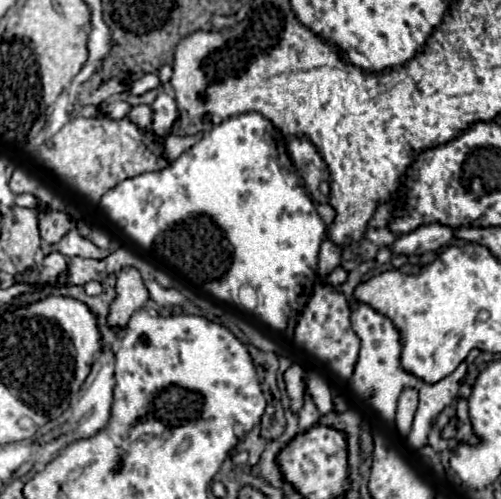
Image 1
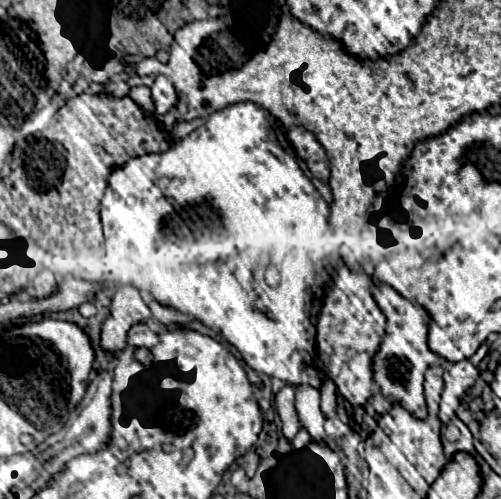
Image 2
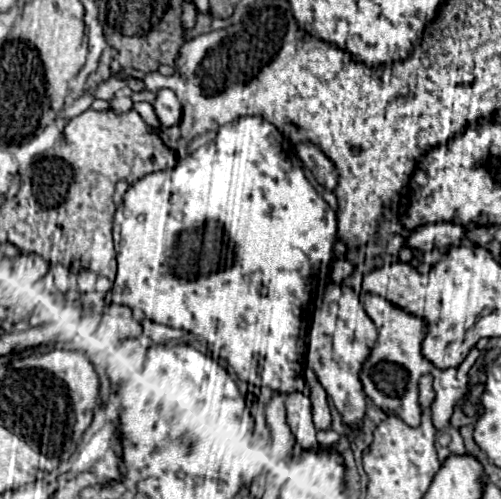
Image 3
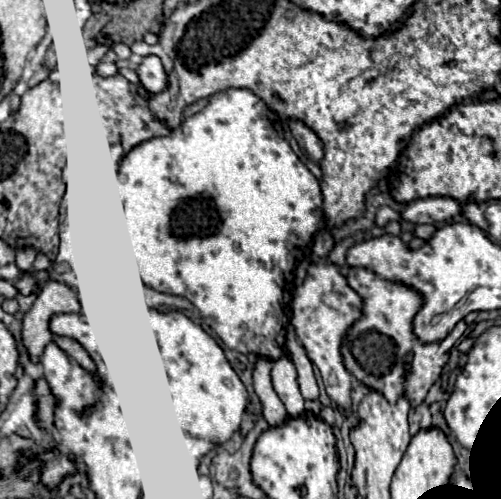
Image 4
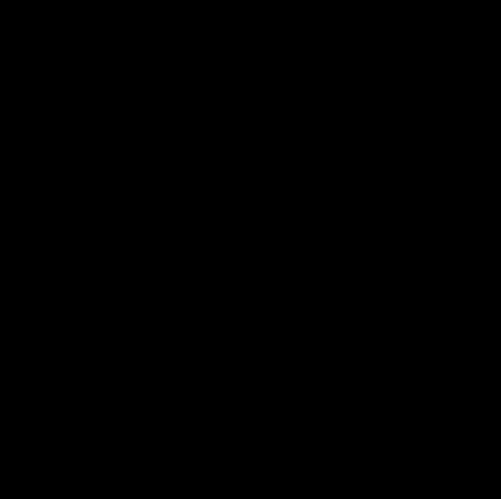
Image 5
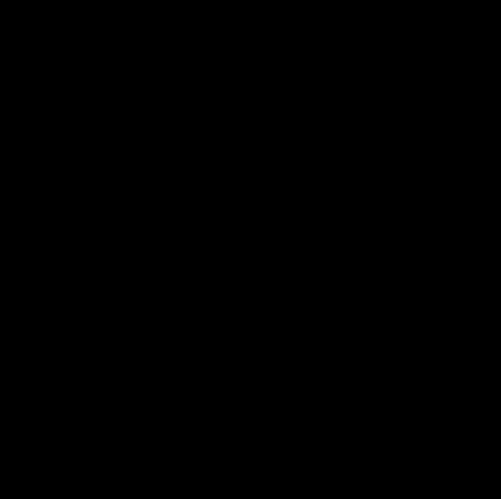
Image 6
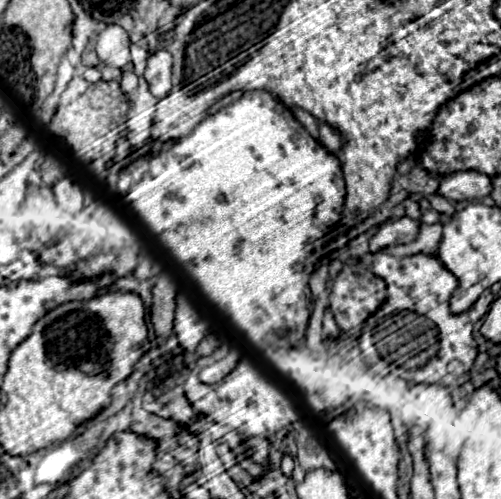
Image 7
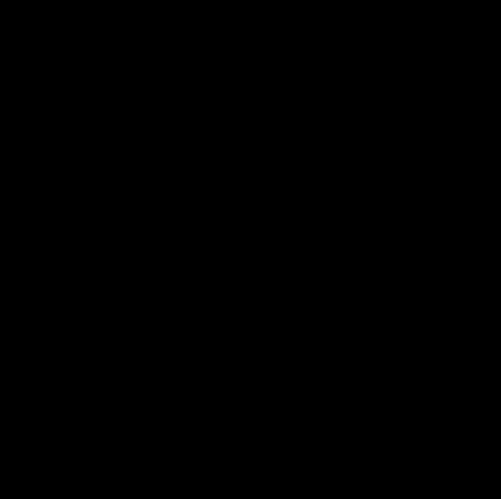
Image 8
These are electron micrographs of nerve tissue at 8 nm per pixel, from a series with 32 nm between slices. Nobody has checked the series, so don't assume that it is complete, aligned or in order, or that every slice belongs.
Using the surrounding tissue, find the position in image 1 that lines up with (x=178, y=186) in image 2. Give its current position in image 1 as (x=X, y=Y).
(x=174, y=205)

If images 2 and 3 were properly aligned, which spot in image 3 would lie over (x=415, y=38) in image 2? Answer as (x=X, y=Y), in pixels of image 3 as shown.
(x=419, y=47)

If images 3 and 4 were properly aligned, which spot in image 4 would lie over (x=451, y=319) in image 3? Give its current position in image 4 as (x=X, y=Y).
(x=443, y=294)

